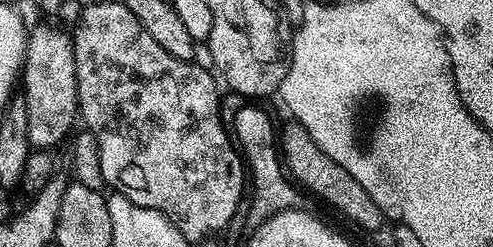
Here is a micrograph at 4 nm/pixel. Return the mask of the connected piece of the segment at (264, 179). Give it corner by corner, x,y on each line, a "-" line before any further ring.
242,103
238,110
234,113
234,129
232,125
232,133
236,138
237,144
240,146
241,156
244,158
245,164
248,166
248,181
254,185
254,194
249,194
248,205
250,201
250,210
246,213
246,221
250,224
251,230
259,229
268,218
276,215
285,209
293,209
299,204
298,193
300,189
297,184
288,176
287,170
284,168
284,162
280,156
280,145
276,140
276,125
274,129
274,121
261,109
258,103

